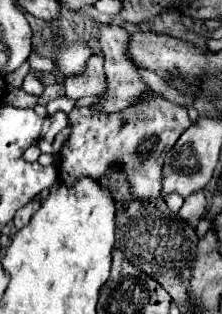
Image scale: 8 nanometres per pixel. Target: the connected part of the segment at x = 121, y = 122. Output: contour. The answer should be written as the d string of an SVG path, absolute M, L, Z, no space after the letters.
M161 96L145 100L139 108L127 108L117 114L93 114L89 108L73 108L69 120L73 134L59 154L59 178L69 186L85 176L99 180L111 164L123 162L127 180L139 200L159 198L163 154L171 150L185 128L191 126L187 108L163 100Z

